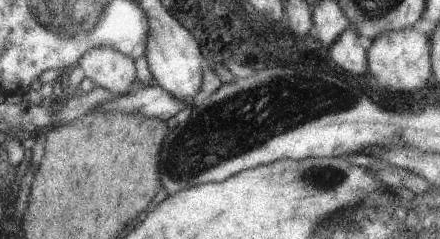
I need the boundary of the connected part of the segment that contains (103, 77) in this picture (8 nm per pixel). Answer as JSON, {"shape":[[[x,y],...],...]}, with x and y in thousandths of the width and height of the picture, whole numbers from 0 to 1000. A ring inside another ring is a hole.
{"shape":[[[211,197],[173,255],[211,351],[259,389],[277,393],[309,335],[305,251],[248,197]]]}

